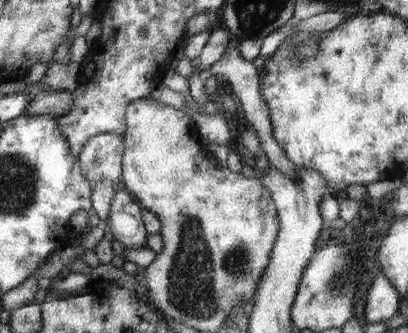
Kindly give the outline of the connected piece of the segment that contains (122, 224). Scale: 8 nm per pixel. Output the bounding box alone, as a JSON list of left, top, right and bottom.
[106,184,148,248]

